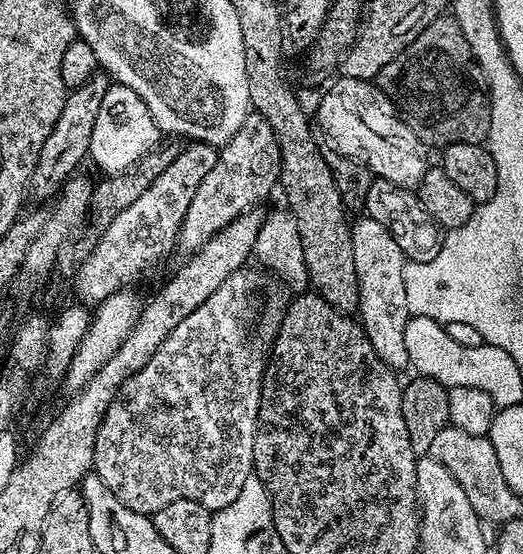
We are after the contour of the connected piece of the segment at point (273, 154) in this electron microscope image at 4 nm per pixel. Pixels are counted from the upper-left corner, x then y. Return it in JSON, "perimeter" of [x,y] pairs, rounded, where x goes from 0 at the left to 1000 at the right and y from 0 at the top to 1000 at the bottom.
{"perimeter":[[[478,204],[465,231],[457,231],[438,258],[415,271],[411,303],[403,303],[403,310],[388,318],[388,332],[373,339],[373,356],[342,412],[337,449],[363,462],[388,448],[403,426],[434,412],[465,383],[497,374],[497,365],[520,347],[522,336],[526,343],[535,319],[537,283],[526,238],[518,238],[518,224],[511,224],[503,208]]]}

